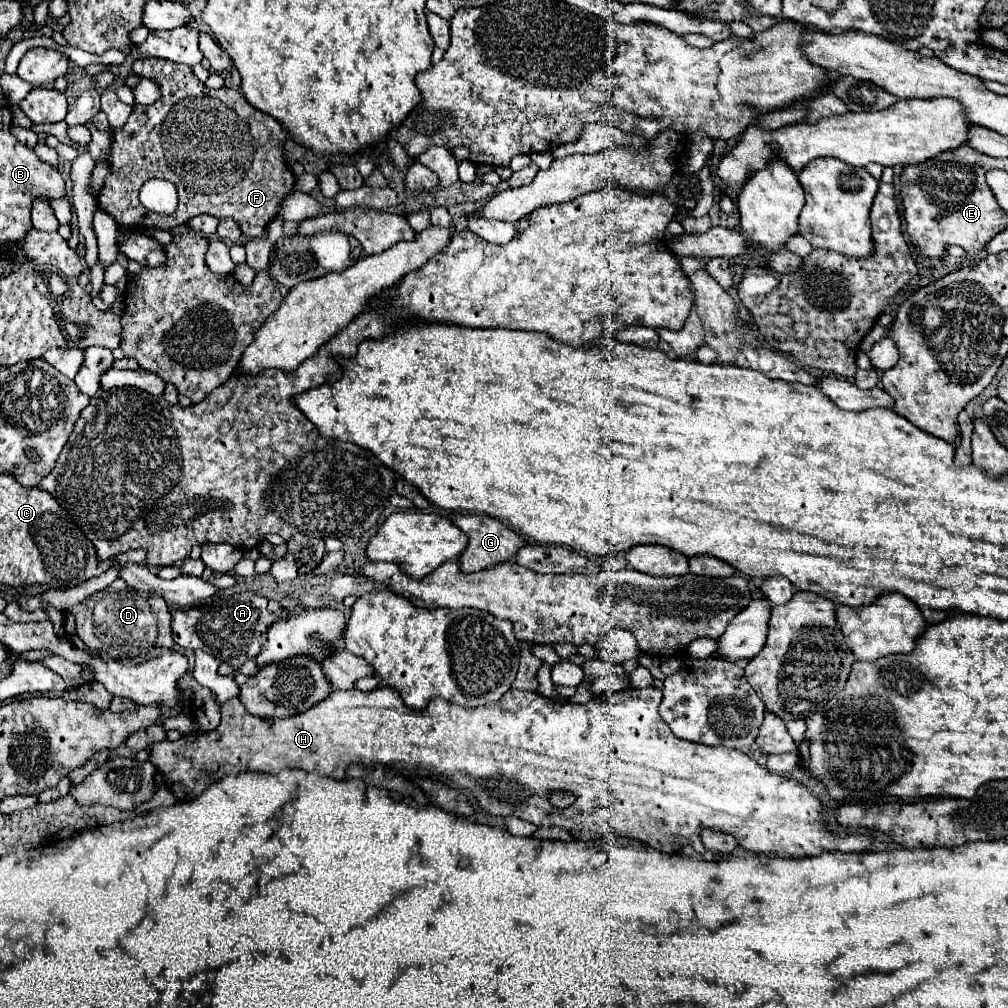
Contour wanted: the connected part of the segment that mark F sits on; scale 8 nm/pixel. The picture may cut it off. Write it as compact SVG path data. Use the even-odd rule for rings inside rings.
M137 59L133 63L133 73L155 81L161 87L159 103L148 106L138 105L135 115L113 133L113 153L109 157L111 173L107 175L103 189L97 195L99 209L109 213L123 231L145 231L145 229L163 229L171 231L179 225L185 225L197 215L213 215L217 219L235 219L241 225L245 237L261 237L271 219L277 217L281 201L293 191L295 175L283 159L283 145L289 137L287 129L273 119L271 115L255 109L249 101L235 89L221 87L209 91L199 79L195 79L191 67L169 63L167 59ZM159 177L169 179L177 185L179 207L173 215L157 215L147 211L139 203L139 189L145 181Z

